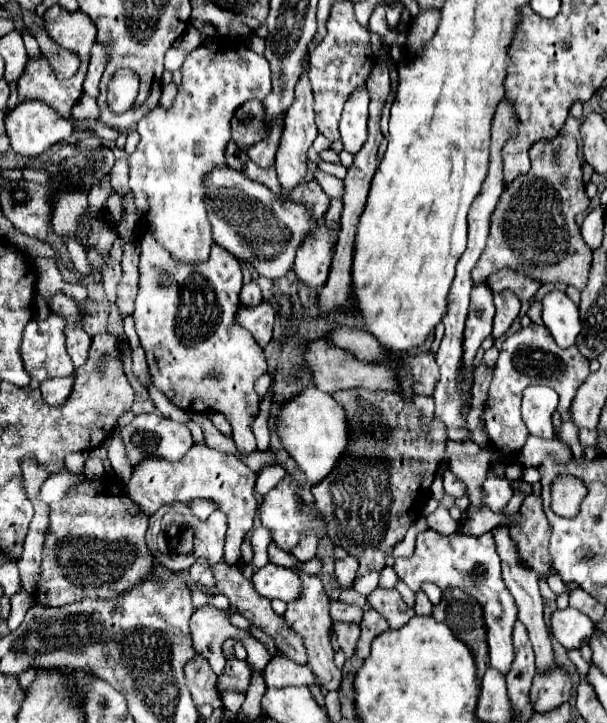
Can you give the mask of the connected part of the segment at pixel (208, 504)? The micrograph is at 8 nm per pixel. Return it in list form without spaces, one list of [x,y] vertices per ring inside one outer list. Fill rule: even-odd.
[[[204,498],[190,500],[190,504],[188,504],[188,506],[192,508],[194,516],[196,516],[196,518],[200,518],[200,520],[208,520],[208,516],[216,510],[216,504],[214,504],[212,500],[204,500]]]

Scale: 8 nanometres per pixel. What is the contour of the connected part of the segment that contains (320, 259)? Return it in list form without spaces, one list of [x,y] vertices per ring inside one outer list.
[[[322,222],[320,228],[314,232],[312,240],[306,240],[298,248],[292,270],[302,284],[310,288],[324,286],[330,272],[332,256],[334,256],[334,250],[332,250],[334,238],[336,238],[336,232],[330,232],[328,226]]]

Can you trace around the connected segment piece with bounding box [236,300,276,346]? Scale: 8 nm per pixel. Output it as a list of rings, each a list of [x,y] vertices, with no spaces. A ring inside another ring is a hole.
[[[262,300],[254,308],[240,308],[236,318],[244,328],[252,332],[252,336],[258,340],[260,346],[266,346],[272,340],[274,316],[276,316],[276,310],[266,300]]]

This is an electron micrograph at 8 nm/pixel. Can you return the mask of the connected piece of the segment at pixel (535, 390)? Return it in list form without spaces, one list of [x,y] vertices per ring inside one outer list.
[[[528,386],[522,398],[522,418],[530,434],[540,438],[554,438],[552,414],[558,406],[558,394],[546,386]]]

